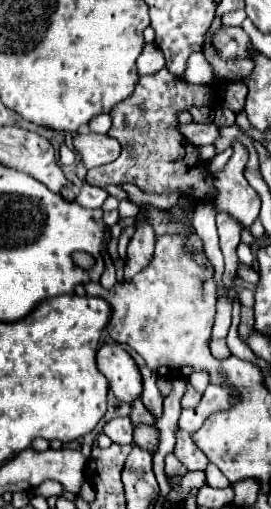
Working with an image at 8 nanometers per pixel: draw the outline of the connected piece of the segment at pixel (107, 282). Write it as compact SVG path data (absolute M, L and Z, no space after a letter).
M106 250L103 251L103 257L105 259L105 270L100 278L100 283L103 287L110 289L117 283L116 269L111 256Z

